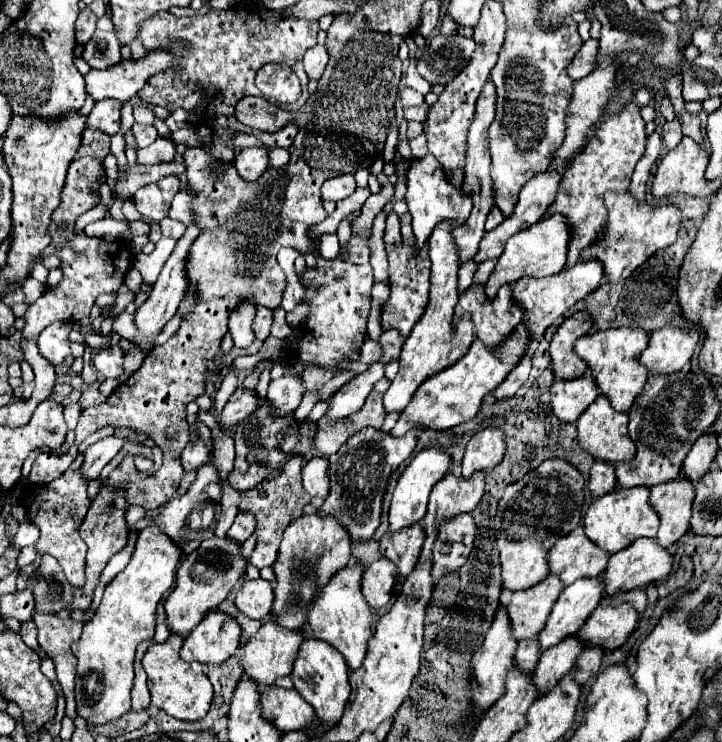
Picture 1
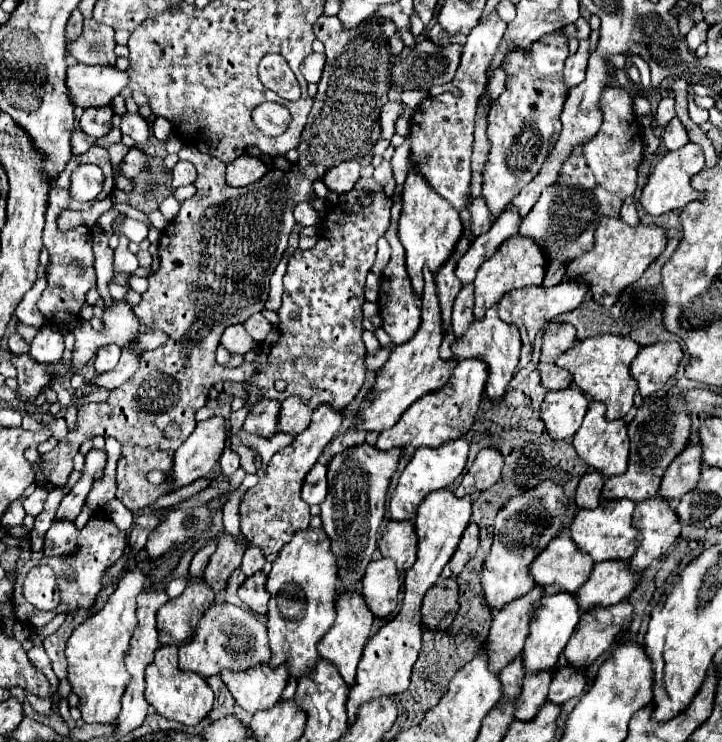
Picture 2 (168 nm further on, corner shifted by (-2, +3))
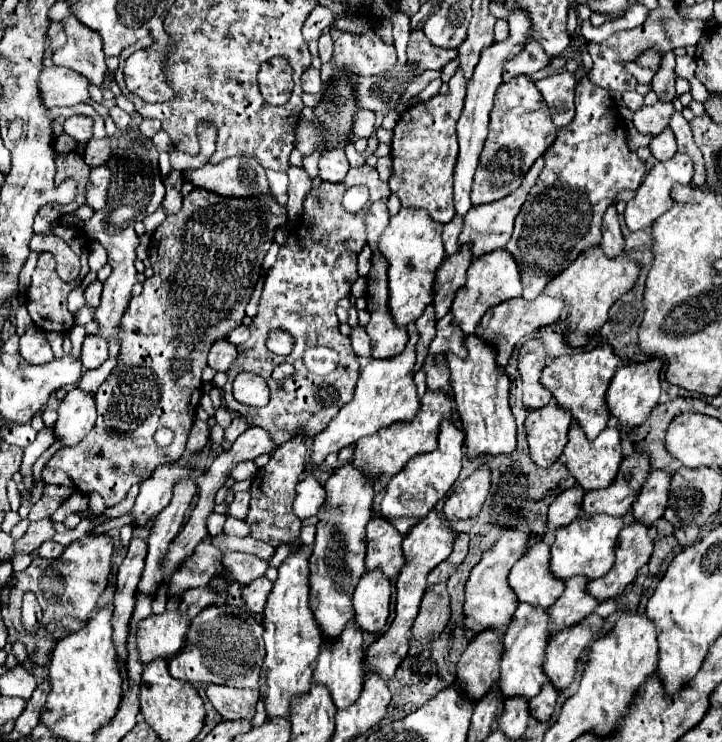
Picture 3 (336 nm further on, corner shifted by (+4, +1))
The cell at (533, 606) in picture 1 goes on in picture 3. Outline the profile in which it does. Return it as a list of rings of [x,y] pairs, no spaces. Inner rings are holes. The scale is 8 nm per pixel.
[[[484,630],[474,636],[474,640],[464,650],[458,662],[458,682],[474,694],[474,700],[482,698],[490,686],[494,686],[500,678],[500,662],[502,662],[504,634],[496,630]]]

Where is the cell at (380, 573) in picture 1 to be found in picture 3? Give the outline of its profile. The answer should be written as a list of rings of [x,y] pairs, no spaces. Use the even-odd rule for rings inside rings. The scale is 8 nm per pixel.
[[[380,568],[370,570],[360,578],[354,590],[354,612],[362,630],[380,632],[386,626],[390,614],[390,594],[392,582]]]

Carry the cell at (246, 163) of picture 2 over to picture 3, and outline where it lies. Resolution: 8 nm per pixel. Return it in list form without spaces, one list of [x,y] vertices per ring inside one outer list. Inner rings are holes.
[[[234,156],[218,164],[206,164],[200,170],[186,170],[184,180],[192,182],[196,188],[204,188],[228,198],[244,198],[264,194],[268,190],[264,168],[254,158],[246,156]]]

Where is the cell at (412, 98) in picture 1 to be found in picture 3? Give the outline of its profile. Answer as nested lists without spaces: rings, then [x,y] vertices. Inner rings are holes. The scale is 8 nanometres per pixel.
[[[360,110],[354,118],[354,132],[358,138],[370,138],[374,134],[374,122],[376,114],[372,110]]]

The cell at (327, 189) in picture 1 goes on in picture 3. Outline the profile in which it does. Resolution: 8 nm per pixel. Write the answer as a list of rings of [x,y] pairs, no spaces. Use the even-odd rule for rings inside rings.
[[[334,148],[334,150],[326,150],[320,156],[320,178],[324,182],[342,182],[342,178],[346,178],[348,174],[348,160],[344,154],[344,148]]]

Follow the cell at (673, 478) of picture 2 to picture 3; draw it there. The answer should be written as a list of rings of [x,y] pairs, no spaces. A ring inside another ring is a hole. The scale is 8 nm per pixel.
[[[654,470],[646,480],[646,486],[642,486],[642,494],[638,496],[638,502],[634,502],[632,506],[634,518],[646,524],[656,524],[656,520],[662,518],[666,510],[670,484],[672,484],[672,472]]]

